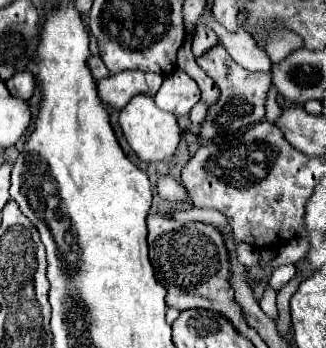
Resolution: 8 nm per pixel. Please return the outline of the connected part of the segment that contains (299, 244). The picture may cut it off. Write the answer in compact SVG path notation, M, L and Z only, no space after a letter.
M295 238L289 241L288 244L282 246L282 253L269 263L269 267L275 268L281 265L292 264L295 265L299 259L305 256L309 250L309 242L307 238Z

